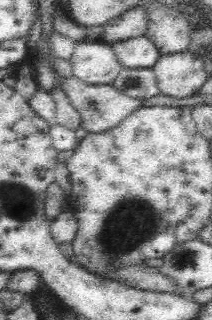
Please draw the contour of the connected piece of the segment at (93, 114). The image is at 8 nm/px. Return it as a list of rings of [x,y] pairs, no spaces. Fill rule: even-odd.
[[[73,76],[59,79],[59,87],[67,91],[71,104],[81,115],[81,126],[91,134],[107,132],[141,107],[140,99],[119,92],[111,84],[93,86]]]

